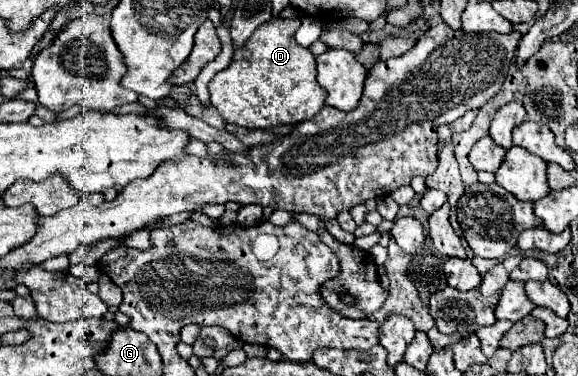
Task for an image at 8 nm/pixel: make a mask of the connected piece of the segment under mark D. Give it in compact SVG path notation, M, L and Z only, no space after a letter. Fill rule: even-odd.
M270 18L234 52L230 66L210 80L210 102L226 122L268 130L278 124L294 126L318 114L324 106L326 90L316 82L314 54L294 40L298 26L298 18Z

